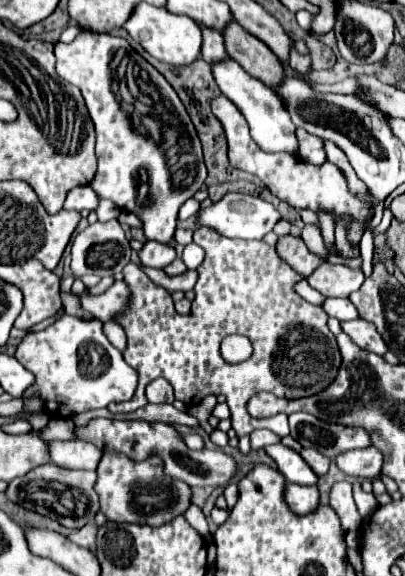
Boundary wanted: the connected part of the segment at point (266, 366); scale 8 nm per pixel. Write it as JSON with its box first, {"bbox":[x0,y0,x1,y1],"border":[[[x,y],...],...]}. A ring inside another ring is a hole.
{"bbox":[108,228,342,436],"border":[[[198,228],[194,230],[194,242],[206,250],[204,262],[196,268],[198,282],[194,286],[196,298],[192,302],[192,310],[188,316],[180,316],[174,310],[172,297],[164,288],[150,282],[150,278],[140,270],[136,264],[128,264],[124,268],[124,280],[130,286],[130,308],[126,314],[118,316],[118,322],[124,326],[128,336],[128,346],[122,352],[126,364],[130,364],[138,372],[138,388],[136,396],[128,402],[116,402],[108,404],[110,412],[130,412],[136,408],[142,408],[148,400],[144,396],[144,388],[154,378],[168,378],[168,382],[174,386],[174,394],[180,402],[186,406],[200,404],[206,396],[226,396],[226,402],[232,412],[232,428],[238,436],[246,436],[258,428],[266,428],[266,419],[252,418],[246,410],[248,400],[258,392],[272,392],[280,398],[308,398],[332,384],[332,380],[338,376],[338,368],[342,362],[338,344],[334,334],[330,334],[322,308],[312,306],[302,296],[298,296],[292,286],[300,276],[284,264],[276,250],[262,240],[236,240],[236,238],[224,238],[210,228]],[[230,334],[242,334],[252,340],[254,352],[248,360],[238,364],[228,364],[220,356],[220,342],[222,338]]]}

